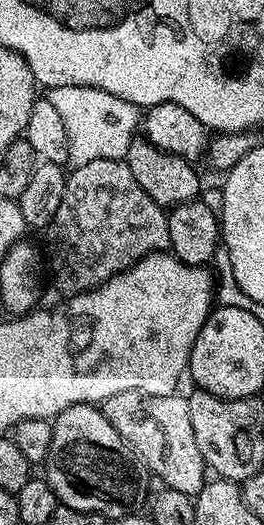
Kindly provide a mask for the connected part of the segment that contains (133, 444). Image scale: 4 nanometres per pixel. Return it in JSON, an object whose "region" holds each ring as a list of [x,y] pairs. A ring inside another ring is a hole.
{"region":[[[118,392],[118,396],[105,400],[102,409],[137,459],[147,469],[149,466],[153,475],[161,477],[167,489],[189,496],[200,493],[206,481],[206,467],[202,452],[198,452],[198,440],[194,440],[187,397],[179,393],[150,396],[150,392]]]}

